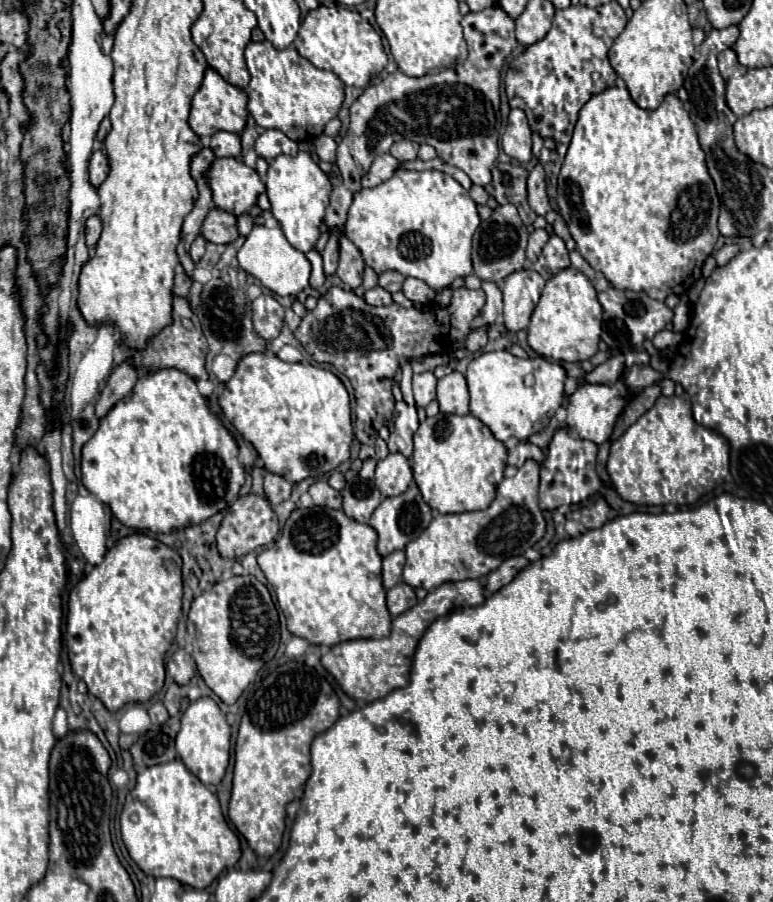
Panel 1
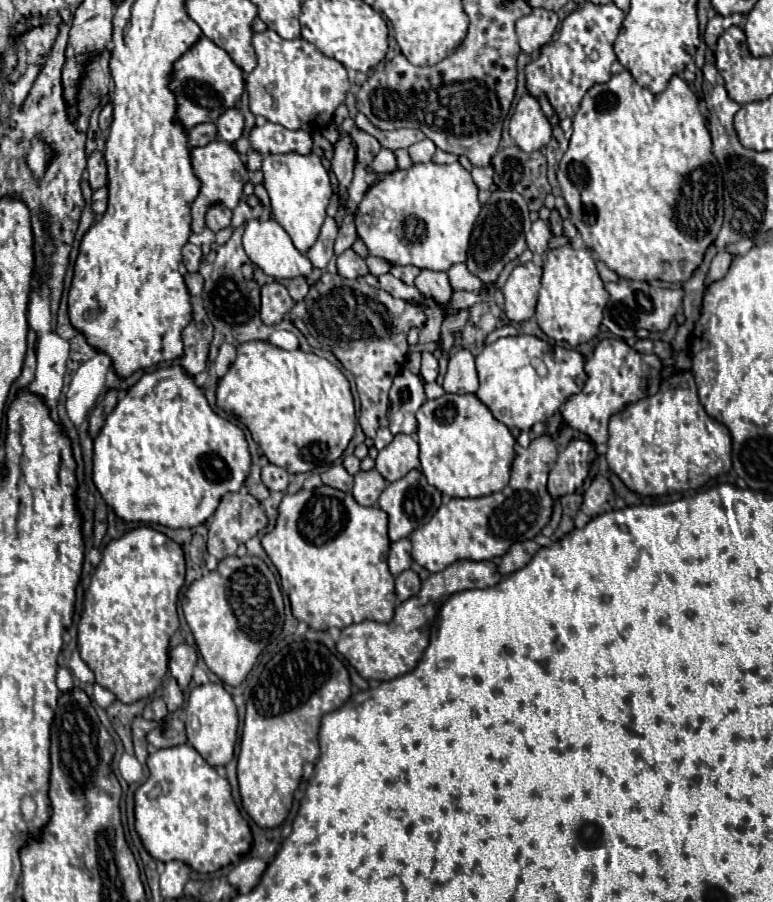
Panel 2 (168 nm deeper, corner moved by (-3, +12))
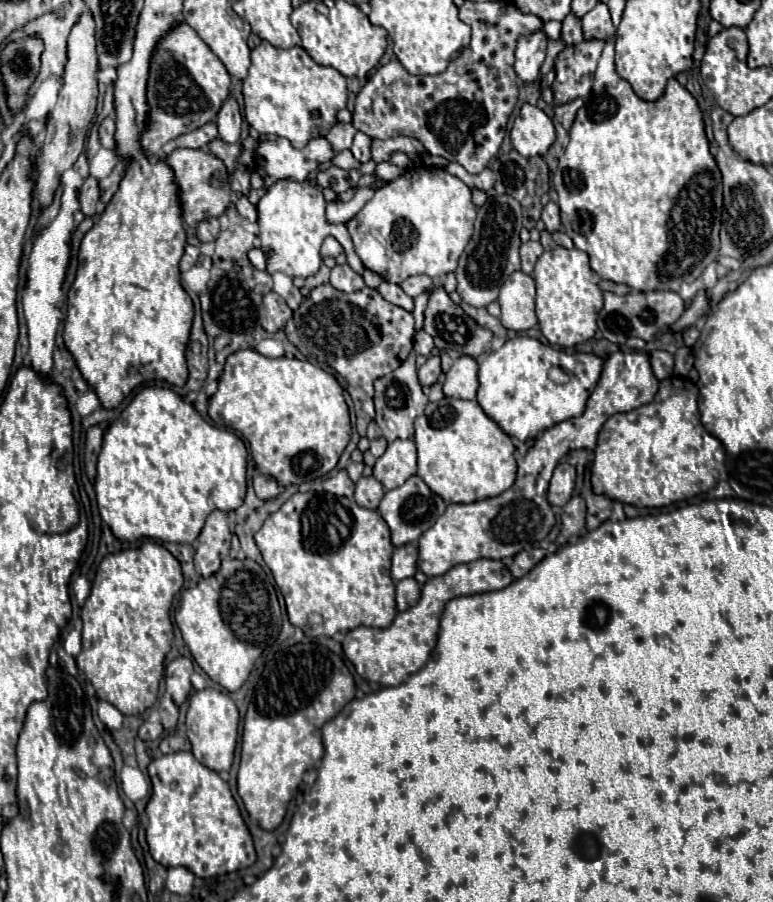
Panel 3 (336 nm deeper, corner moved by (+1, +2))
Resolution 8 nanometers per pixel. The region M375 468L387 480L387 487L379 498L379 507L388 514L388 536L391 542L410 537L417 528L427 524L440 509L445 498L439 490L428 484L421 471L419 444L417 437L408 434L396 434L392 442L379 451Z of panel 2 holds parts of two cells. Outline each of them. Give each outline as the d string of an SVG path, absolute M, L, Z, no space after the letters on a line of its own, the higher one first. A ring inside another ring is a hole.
M405 433L394 435L392 442L382 448L374 460L374 469L380 472L387 483L400 480L410 470L421 469L417 437Z
M421 469L410 470L406 476L387 483L379 498L379 507L388 514L388 536L391 542L410 537L417 528L427 524L440 509L445 498L439 490L428 484Z

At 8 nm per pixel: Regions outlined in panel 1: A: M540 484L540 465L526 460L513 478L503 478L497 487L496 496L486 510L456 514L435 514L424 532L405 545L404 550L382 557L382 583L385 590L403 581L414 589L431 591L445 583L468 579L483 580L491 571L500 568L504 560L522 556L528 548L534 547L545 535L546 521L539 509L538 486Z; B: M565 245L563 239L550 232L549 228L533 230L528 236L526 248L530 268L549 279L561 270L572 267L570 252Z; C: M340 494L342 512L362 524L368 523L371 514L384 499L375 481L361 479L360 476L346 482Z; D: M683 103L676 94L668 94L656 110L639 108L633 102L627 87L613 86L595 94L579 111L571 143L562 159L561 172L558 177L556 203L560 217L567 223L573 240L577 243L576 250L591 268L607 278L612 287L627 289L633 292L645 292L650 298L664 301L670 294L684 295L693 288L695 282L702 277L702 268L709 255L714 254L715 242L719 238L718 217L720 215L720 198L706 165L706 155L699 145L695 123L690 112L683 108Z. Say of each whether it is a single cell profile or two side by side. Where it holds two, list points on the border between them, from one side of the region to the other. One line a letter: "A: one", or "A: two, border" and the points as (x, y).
A: two, border (404, 550), (405, 561), (401, 570), (402, 580)
B: two, border (551, 232), (536, 260), (530, 264)
C: one
D: one

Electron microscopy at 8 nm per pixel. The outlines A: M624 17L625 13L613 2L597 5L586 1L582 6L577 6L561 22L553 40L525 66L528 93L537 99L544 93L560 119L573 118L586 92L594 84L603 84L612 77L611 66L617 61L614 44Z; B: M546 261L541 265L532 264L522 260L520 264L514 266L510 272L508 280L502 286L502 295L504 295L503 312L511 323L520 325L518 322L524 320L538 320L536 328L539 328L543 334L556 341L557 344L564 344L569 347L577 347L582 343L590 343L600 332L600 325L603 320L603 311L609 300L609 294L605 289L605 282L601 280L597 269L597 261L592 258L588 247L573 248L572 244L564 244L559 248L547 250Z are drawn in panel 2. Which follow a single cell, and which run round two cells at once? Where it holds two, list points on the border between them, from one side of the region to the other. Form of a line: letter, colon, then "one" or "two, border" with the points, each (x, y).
A: one
B: two, border (541, 264), (542, 272), (534, 319)

